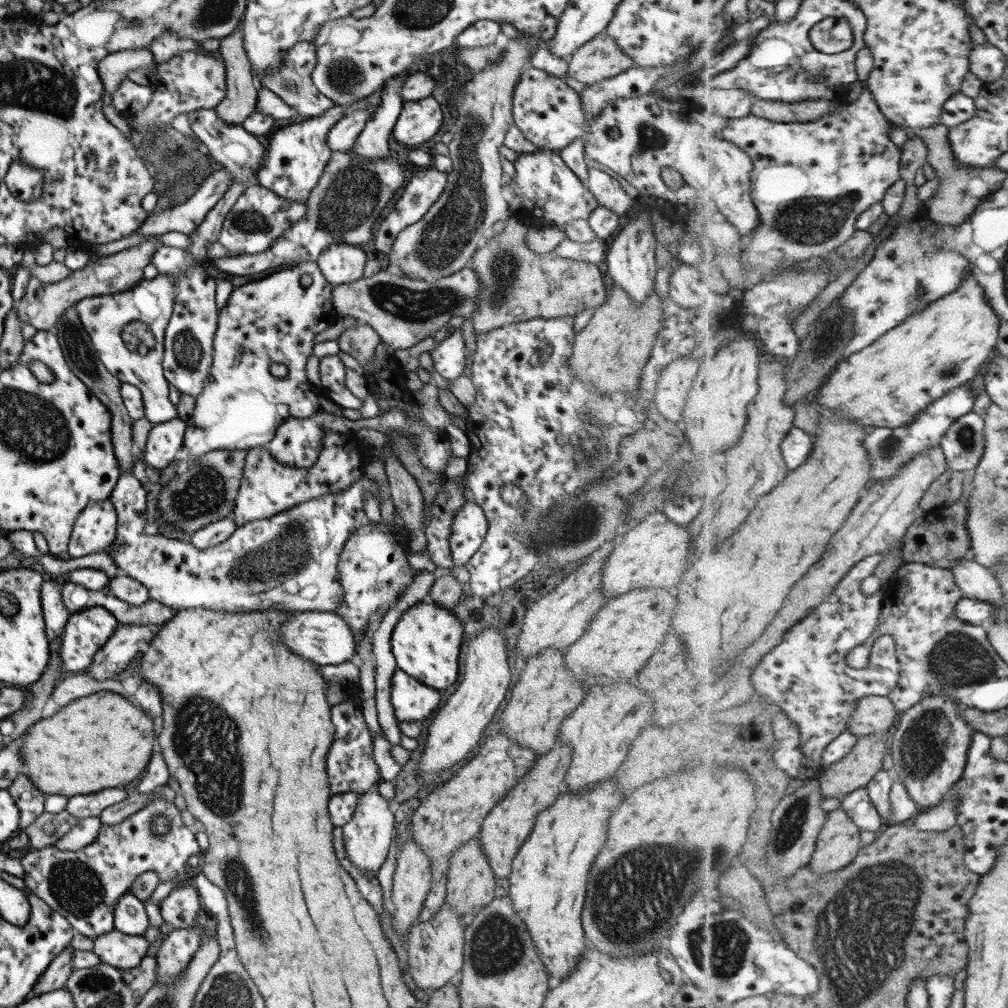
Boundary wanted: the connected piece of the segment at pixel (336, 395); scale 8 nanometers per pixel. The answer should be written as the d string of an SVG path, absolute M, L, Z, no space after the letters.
M339 354L323 356L319 359L319 379L321 390L341 408L355 410L363 406L363 401L355 398L344 385L346 363L341 364Z

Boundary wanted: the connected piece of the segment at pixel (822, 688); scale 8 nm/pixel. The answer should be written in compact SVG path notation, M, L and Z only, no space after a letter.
M877 554L868 556L857 563L838 584L830 598L806 619L798 622L786 634L786 639L763 659L759 668L755 669L753 680L755 680L757 694L766 698L766 702L780 707L789 714L791 720L795 721L795 725L799 725L799 733L803 734L803 755L816 768L826 768L823 753L830 747L832 741L849 731L850 719L857 709L858 700L866 696L890 695L898 687L902 676L902 672L899 672L900 660L896 653L896 640L891 635L880 636L874 641L867 668L851 668L846 659L850 650L863 644L871 636L871 632L877 626L877 620L883 619L879 614L886 604L886 593L883 590L878 590L873 594L861 593L861 582L873 576L873 572L878 570L883 559L883 555Z

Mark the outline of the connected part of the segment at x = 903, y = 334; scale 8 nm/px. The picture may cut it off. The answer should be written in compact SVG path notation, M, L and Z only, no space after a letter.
M973 275L958 288L957 292L929 304L925 312L915 313L905 322L875 341L859 354L843 358L839 368L833 372L829 384L811 397L812 406L829 406L827 410L839 410L843 416L864 424L867 428L901 428L911 424L918 414L939 400L950 390L963 387L977 376L979 370L989 362L1000 339L1000 318L991 308L978 278Z

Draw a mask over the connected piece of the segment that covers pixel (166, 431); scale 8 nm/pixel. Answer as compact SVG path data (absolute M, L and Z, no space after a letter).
M179 417L152 425L139 459L153 468L165 468L169 462L175 461L177 454L181 452L186 427L187 422Z

